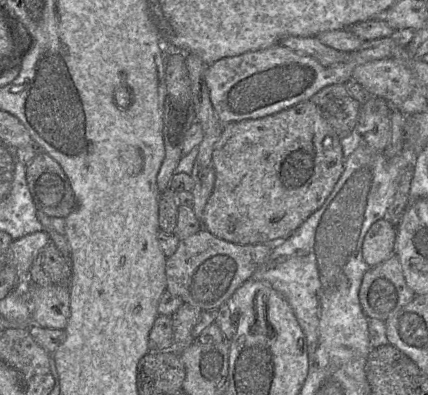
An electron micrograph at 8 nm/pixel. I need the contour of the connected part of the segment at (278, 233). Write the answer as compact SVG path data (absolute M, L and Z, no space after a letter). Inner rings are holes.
M311 100L262 118L224 126L212 154L215 185L204 212L203 226L229 242L277 243L291 236L329 197L344 171L341 139Z

